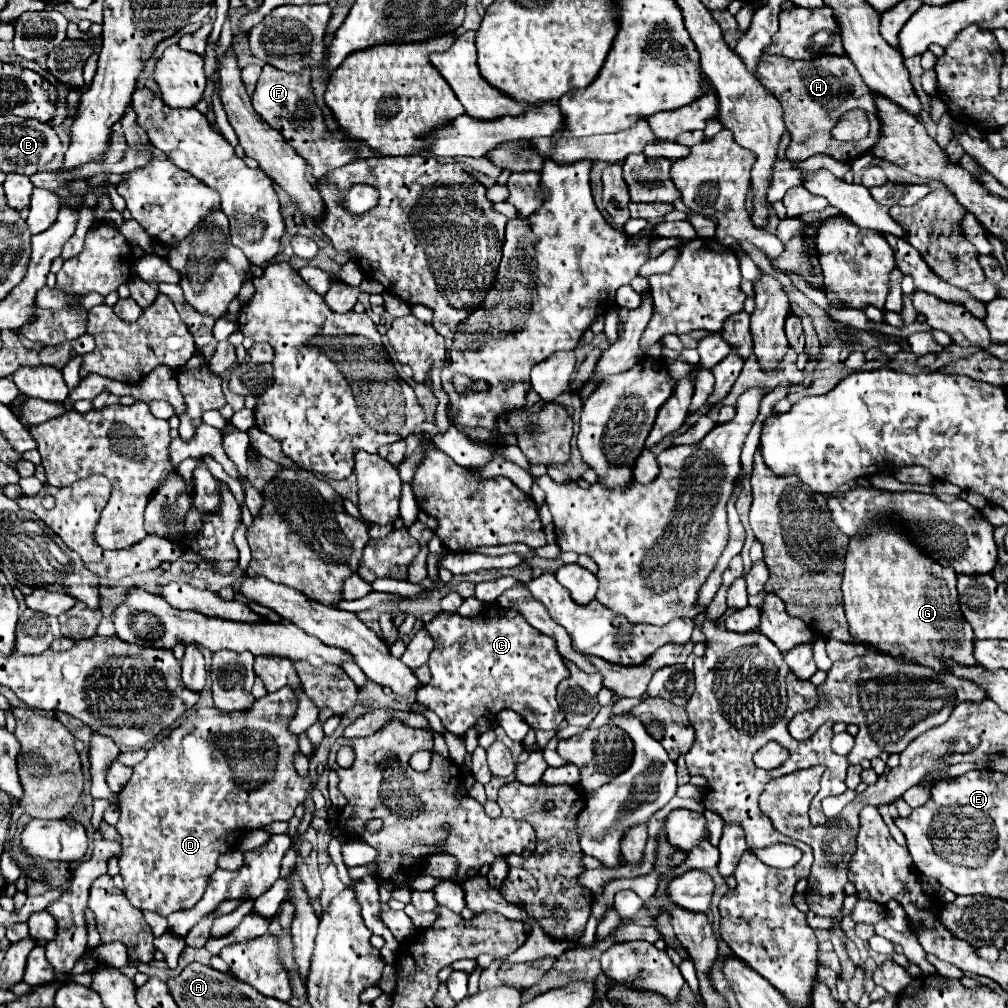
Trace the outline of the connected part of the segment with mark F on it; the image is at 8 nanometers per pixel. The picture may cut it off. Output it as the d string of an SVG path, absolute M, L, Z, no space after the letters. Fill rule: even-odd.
M265 64L251 100L253 100L253 108L261 114L261 118L271 128L281 132L285 136L285 140L289 144L293 144L293 148L299 152L299 156L307 160L307 164L313 168L313 176L317 180L321 180L329 170L345 166L345 164L353 162L355 158L359 160L359 158L377 156L377 152L371 152L367 146L365 148L363 146L361 148L347 146L351 142L347 140L347 136L341 136L341 132L327 132L327 128L323 124L323 116L321 116L319 108L315 106L315 96L313 96L311 80L309 80L309 72L303 72L303 74L291 72L289 74L289 72L281 72L277 68ZM305 100L309 100L309 106L299 104Z

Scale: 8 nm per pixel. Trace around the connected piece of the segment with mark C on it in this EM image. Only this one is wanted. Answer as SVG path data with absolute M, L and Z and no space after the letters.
M499 606L483 608L479 616L473 618L447 616L445 612L439 612L431 622L425 624L425 630L433 636L435 642L433 652L429 656L431 682L417 690L415 700L427 706L429 710L433 710L441 718L447 732L455 736L463 736L469 728L475 726L475 722L481 716L489 718L491 714L495 718L503 708L517 712L533 730L557 728L563 722L565 714L561 712L555 694L557 694L557 684L569 678L569 670L563 658L559 658L555 640L537 632L519 612L505 610Z

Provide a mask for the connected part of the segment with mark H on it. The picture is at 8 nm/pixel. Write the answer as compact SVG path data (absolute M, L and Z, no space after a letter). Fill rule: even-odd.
M763 54L757 62L757 78L783 106L785 128L791 134L791 144L785 150L787 160L807 160L815 154L827 154L841 162L853 162L865 154L879 140L881 122L877 120L875 100L869 88L861 80L855 64L847 56L817 56L815 60L789 60L781 56ZM851 108L863 108L869 118L869 134L859 142L839 142L831 136L831 130L839 122L839 116Z

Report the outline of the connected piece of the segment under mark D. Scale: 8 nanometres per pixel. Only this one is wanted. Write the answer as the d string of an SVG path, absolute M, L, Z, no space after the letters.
M281 688L273 694L267 694L267 698L255 700L253 708L249 708L245 712L223 712L219 708L199 708L185 722L175 726L175 730L165 740L157 742L155 746L151 746L147 750L145 760L133 768L133 776L129 778L129 782L119 792L121 818L117 822L117 832L121 834L121 844L123 844L123 856L119 858L119 868L121 868L121 876L125 880L125 896L129 898L129 902L135 908L139 908L143 912L151 910L151 912L157 912L161 916L169 916L171 912L193 908L201 900L201 896L205 894L209 876L217 868L217 858L223 852L227 852L229 848L233 848L237 838L243 832L249 832L253 828L261 828L261 826L271 824L275 820L287 822L293 818L297 804L301 804L305 800L305 796L309 794L309 788L313 786L311 774L307 778L301 778L293 766L293 756L295 756L295 750L299 748L299 740L297 740L297 736L293 736L287 730L287 724L295 716L295 710L297 710L297 702L295 702L295 692L291 688Z

